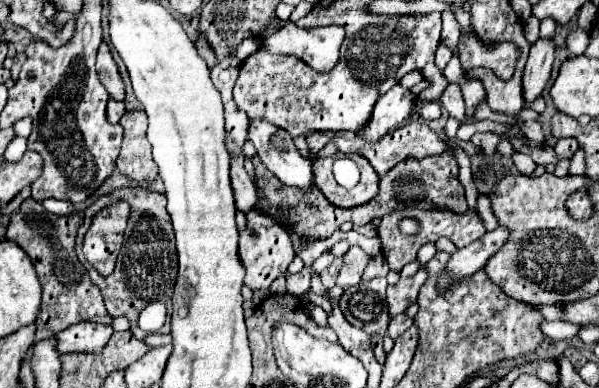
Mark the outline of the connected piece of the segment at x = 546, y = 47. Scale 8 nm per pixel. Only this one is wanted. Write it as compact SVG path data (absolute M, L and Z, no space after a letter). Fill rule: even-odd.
M540 38L530 48L530 56L524 66L524 76L522 76L522 96L524 96L526 106L542 94L546 80L550 78L554 48L556 48L554 40L546 40L546 38Z

